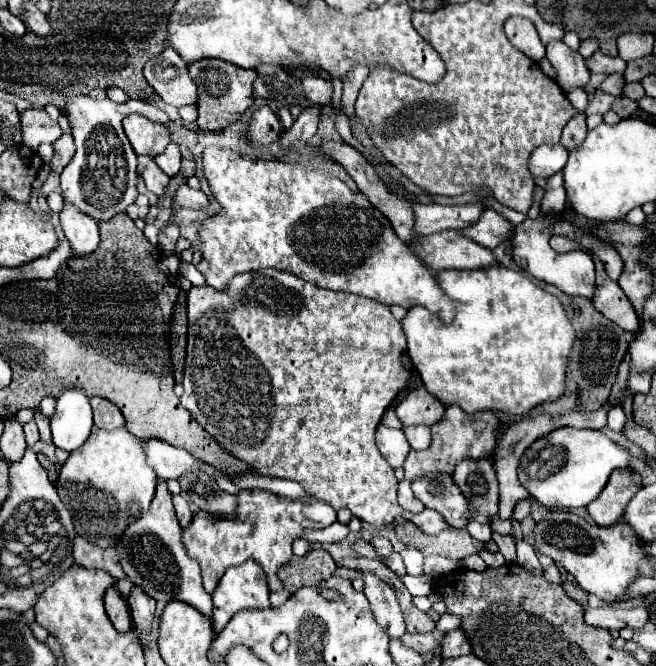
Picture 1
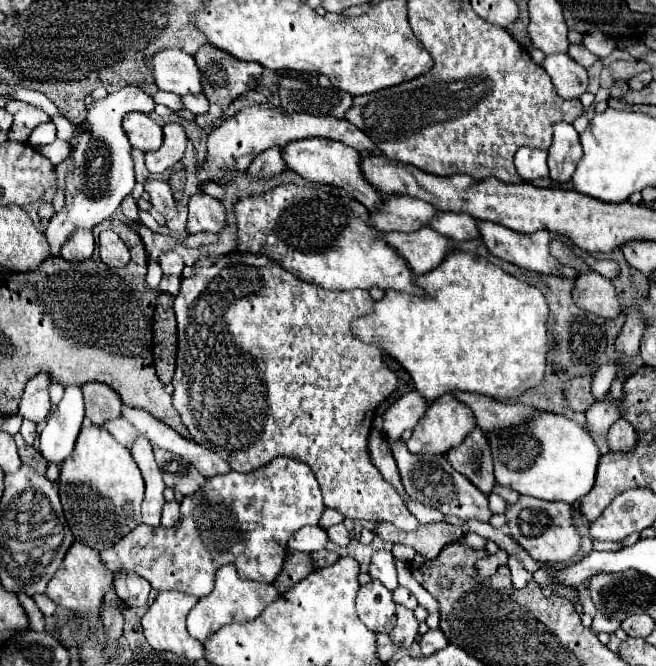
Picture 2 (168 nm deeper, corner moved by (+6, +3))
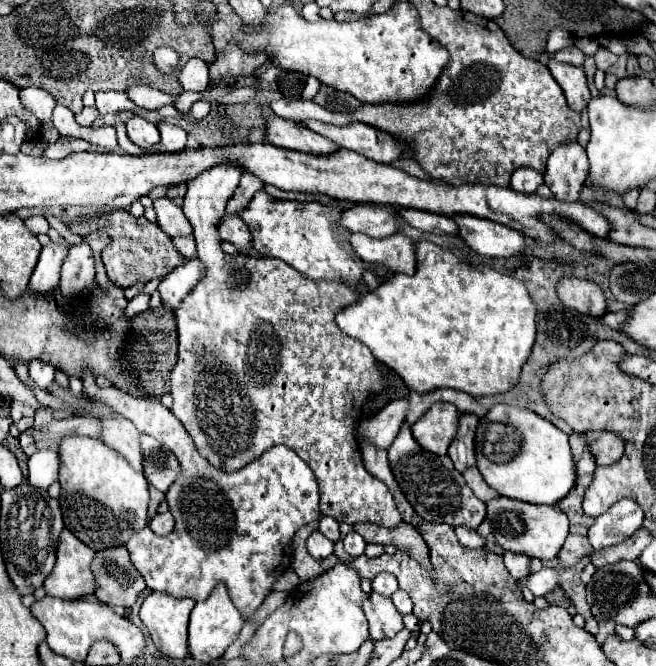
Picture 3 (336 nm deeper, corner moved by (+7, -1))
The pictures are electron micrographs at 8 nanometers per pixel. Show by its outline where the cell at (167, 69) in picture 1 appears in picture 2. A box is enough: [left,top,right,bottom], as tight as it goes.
[153,48,201,96]

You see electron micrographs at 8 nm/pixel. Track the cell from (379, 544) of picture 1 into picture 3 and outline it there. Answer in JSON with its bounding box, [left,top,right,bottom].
[372,572,398,598]

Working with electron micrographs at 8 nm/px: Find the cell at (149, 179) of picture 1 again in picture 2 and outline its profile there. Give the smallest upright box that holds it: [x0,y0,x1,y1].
[145,180,177,218]

